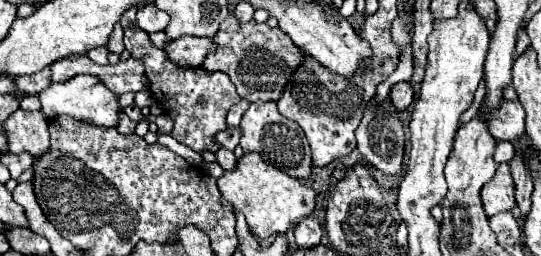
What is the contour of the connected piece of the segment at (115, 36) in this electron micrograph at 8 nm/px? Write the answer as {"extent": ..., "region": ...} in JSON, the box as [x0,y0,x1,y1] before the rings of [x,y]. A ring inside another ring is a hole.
{"extent":[108,23,124,53],"region":[[[120,23],[114,25],[112,37],[110,37],[110,41],[108,41],[108,51],[114,51],[114,53],[122,53],[122,51],[124,51],[124,43],[122,43],[122,25],[120,25]]]}

